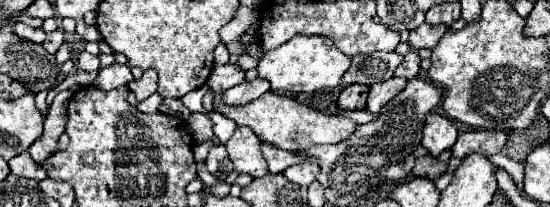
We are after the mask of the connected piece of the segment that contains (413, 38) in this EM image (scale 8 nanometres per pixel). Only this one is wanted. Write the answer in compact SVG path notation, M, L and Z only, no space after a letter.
M420 25L418 29L414 29L414 31L410 31L410 35L408 35L408 45L412 47L412 49L432 49L436 43L438 43L438 37L442 37L442 33L446 31L448 27L444 27L444 25L436 25L436 27L432 27L432 25Z

